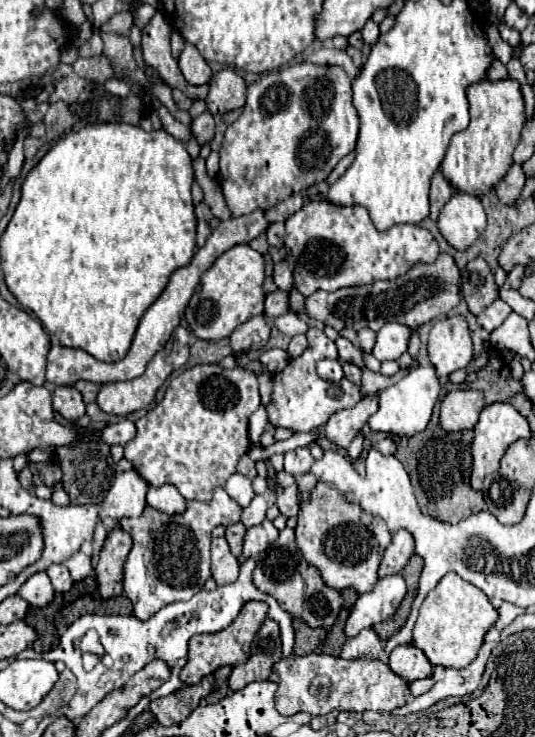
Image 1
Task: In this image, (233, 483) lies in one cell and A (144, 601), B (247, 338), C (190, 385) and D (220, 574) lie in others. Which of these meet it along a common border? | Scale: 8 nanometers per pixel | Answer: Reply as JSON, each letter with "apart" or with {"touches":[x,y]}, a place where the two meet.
{"A":{"touches":[232,498]},"B":"apart","C":{"touches":[228,478]},"D":"apart"}

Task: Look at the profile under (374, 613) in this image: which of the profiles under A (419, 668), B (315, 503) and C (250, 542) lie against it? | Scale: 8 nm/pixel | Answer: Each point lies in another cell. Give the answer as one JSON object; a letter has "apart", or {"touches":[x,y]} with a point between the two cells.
{"A":"apart","B":{"touches":[369,590]},"C":"apart"}

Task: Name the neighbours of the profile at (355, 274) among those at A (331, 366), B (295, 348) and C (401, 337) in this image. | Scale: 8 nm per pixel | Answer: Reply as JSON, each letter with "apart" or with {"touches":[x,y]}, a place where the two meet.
{"A":"apart","B":"apart","C":"apart"}

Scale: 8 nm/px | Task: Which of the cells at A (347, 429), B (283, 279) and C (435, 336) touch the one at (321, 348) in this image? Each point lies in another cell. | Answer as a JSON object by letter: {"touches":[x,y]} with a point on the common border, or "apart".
{"A":{"touches":[342,408]},"B":"apart","C":"apart"}

